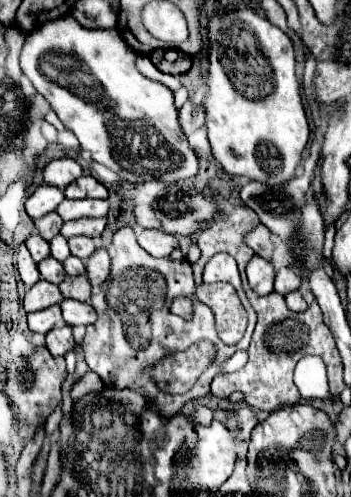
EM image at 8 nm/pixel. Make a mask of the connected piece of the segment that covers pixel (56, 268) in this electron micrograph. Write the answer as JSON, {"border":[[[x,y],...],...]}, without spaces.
{"border":[[[46,257],[44,261],[40,261],[40,263],[38,263],[38,271],[40,271],[42,279],[46,279],[46,281],[50,281],[50,283],[54,283],[54,285],[62,283],[62,279],[66,277],[62,263],[56,261],[54,257]]]}

